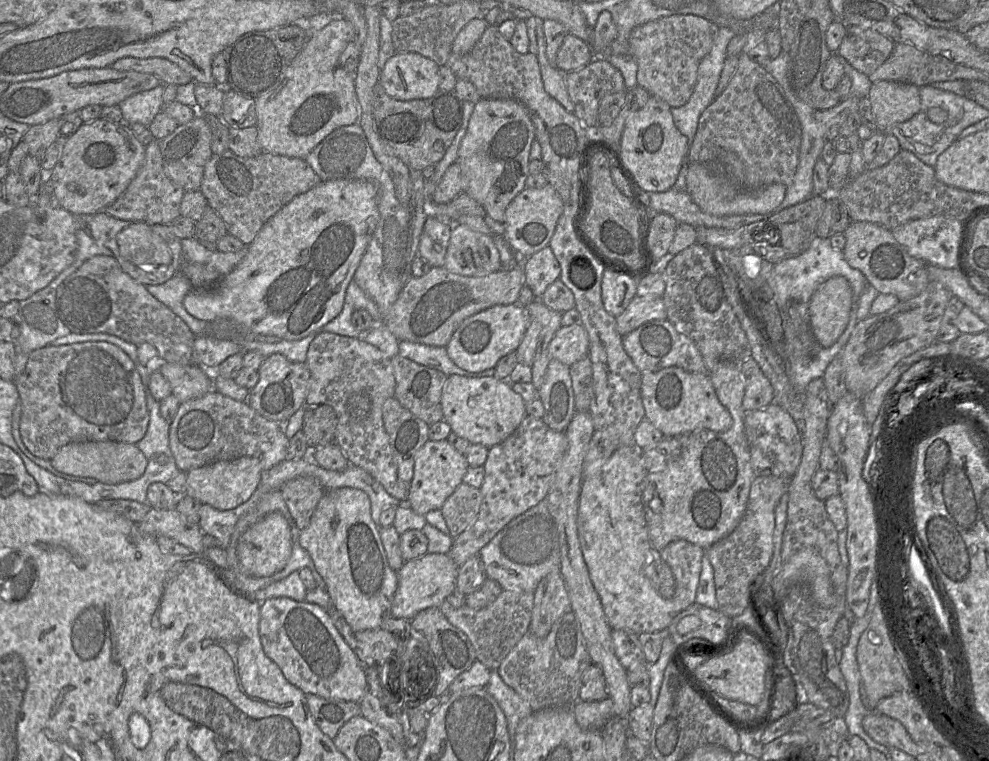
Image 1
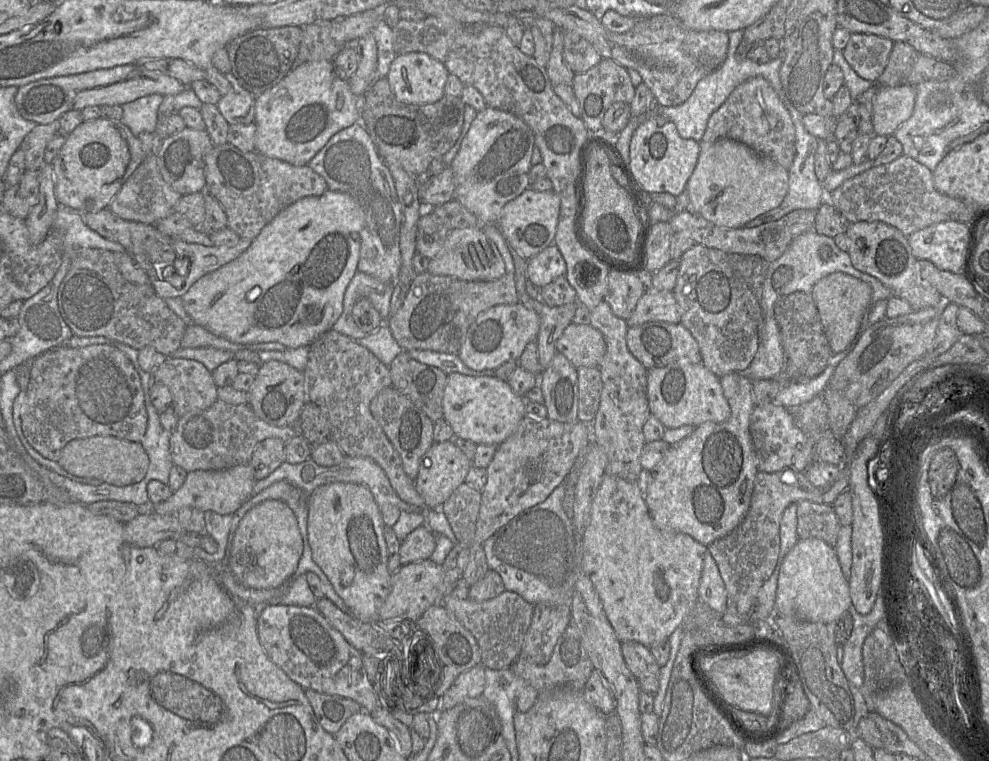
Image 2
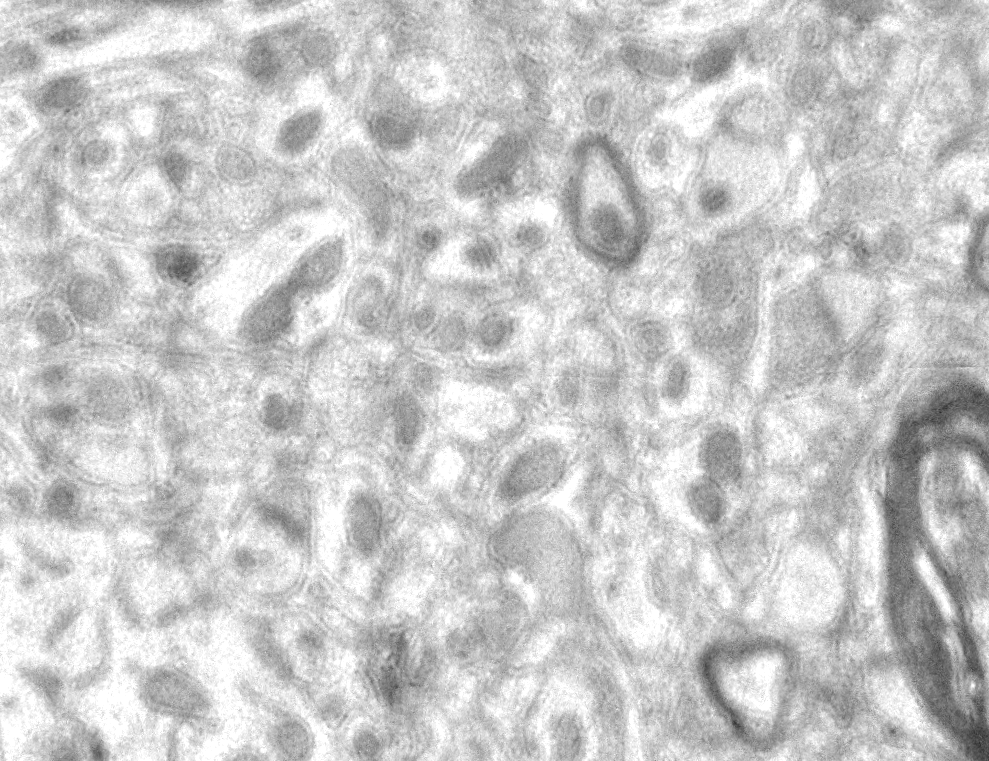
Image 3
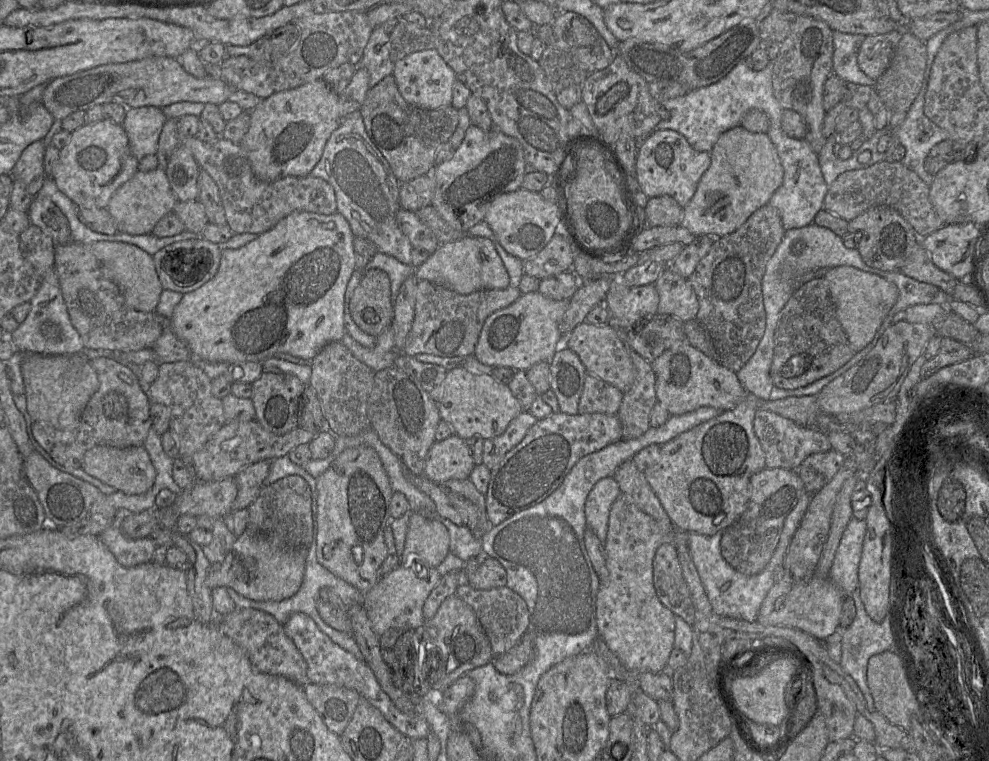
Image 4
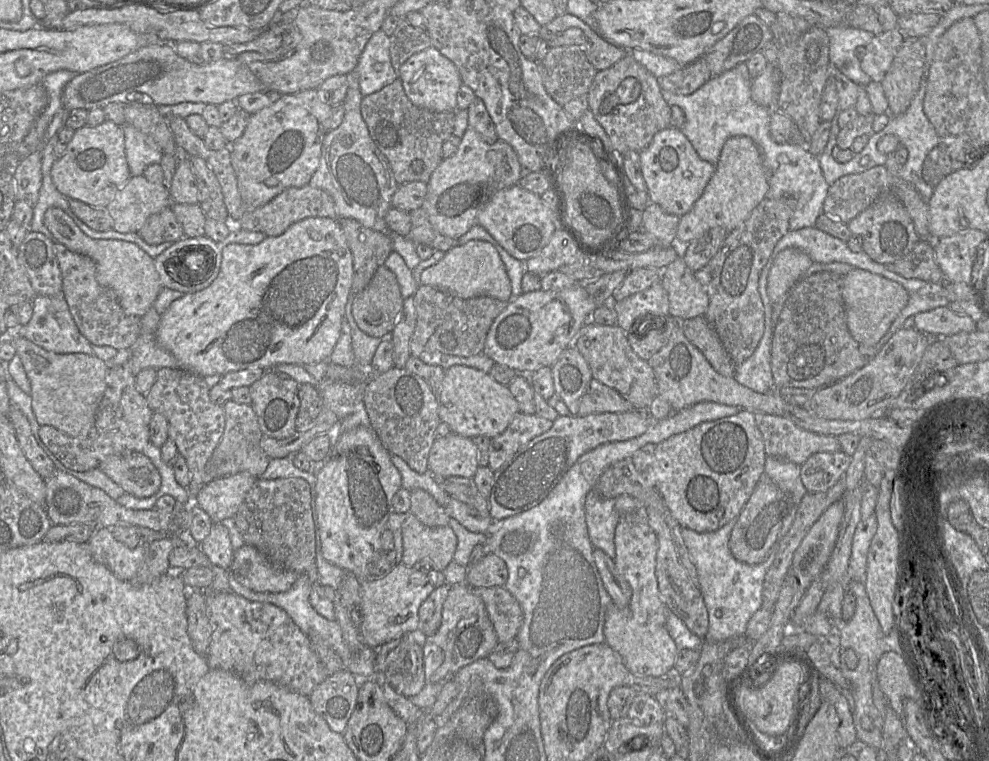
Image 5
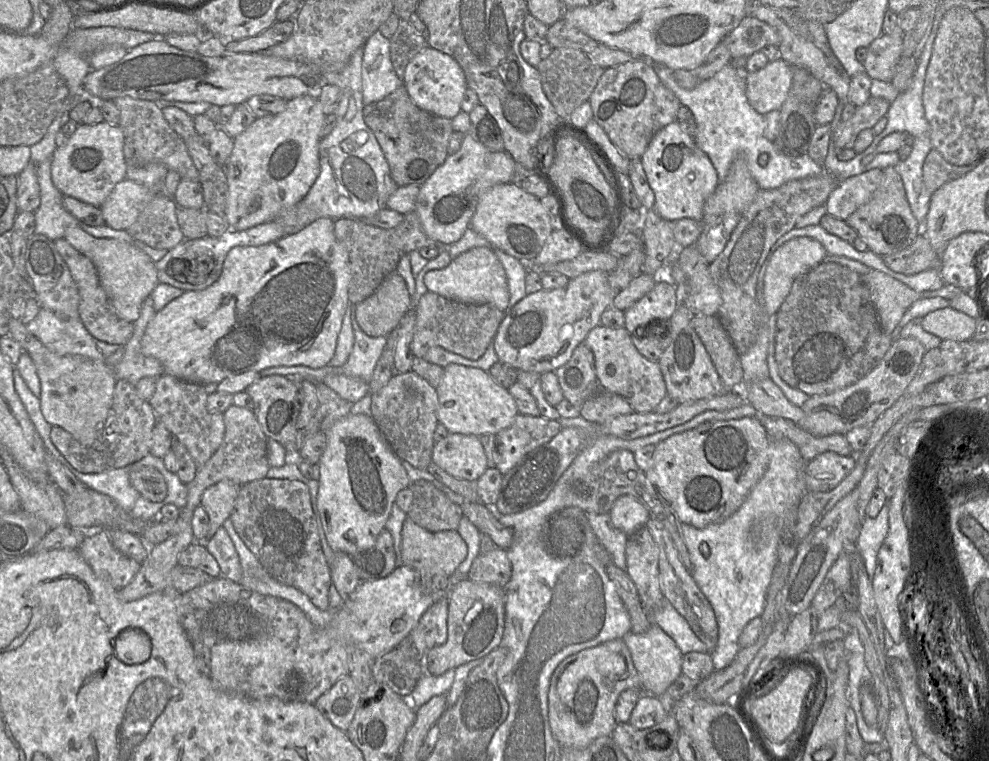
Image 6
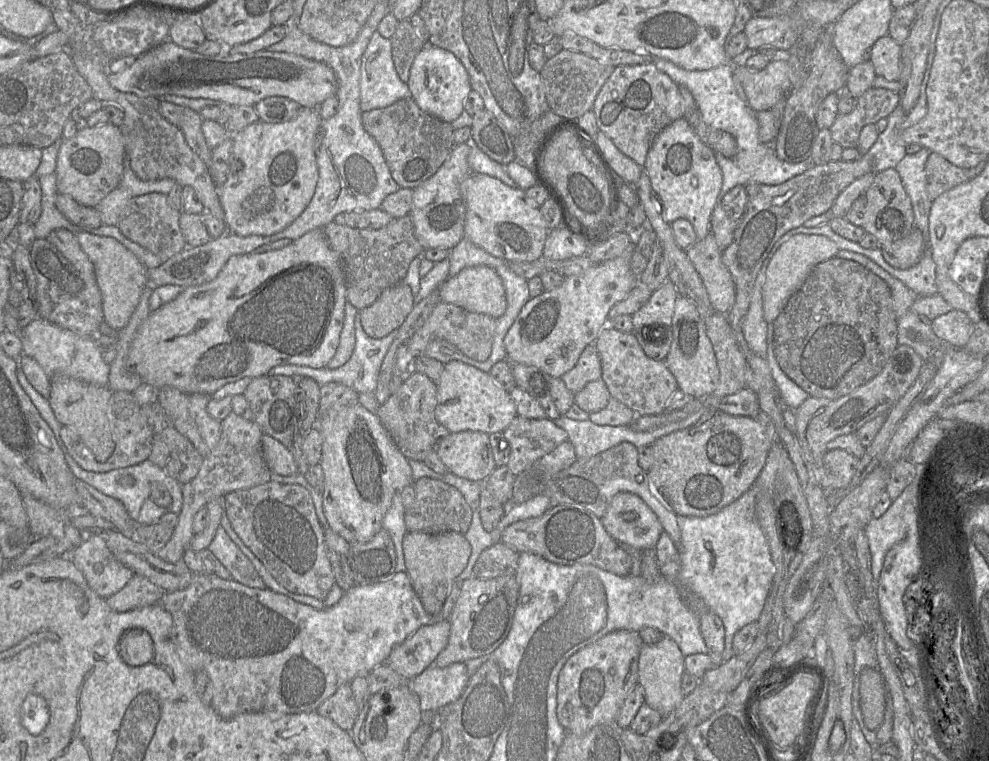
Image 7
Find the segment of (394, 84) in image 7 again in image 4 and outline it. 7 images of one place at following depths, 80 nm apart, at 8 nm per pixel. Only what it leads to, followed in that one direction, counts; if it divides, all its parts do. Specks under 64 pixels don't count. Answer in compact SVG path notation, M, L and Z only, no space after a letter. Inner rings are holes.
M381 26L373 29L358 66L367 69L370 75L370 88L386 76L393 74L394 62L390 59L390 35Z

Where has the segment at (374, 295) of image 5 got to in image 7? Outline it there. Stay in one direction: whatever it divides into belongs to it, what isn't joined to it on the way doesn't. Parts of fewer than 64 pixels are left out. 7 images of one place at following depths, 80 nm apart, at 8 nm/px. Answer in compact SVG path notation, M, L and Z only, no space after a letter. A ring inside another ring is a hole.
M401 281L386 288L373 304L359 311L362 328L371 338L385 337L401 326L414 305L411 288Z

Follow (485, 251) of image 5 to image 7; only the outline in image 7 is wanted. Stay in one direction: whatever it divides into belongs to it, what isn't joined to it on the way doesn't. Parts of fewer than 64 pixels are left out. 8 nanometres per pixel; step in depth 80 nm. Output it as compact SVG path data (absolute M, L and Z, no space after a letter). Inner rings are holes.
M488 266L469 267L447 278L439 287L442 301L459 306L467 311L487 314L495 319L507 308L506 292L500 276Z

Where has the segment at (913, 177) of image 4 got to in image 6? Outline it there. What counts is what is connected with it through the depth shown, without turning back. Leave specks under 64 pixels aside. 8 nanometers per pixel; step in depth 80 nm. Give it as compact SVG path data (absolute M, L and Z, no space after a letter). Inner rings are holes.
M875 168L839 182L825 203L827 214L846 221L870 200L882 177L883 169Z

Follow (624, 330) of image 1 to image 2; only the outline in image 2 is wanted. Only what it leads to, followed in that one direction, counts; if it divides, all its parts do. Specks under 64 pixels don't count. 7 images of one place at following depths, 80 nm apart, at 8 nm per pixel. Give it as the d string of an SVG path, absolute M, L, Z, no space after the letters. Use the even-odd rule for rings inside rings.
M647 289L626 322L629 327L654 321L680 323L681 316L682 309L678 305L673 291Z

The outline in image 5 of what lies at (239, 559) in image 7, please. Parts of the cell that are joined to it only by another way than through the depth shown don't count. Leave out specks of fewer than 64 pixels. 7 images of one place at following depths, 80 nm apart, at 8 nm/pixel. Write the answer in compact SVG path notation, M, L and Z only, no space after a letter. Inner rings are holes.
M213 523L208 536L199 543L211 566L228 569L231 565L234 549L229 530L223 523Z

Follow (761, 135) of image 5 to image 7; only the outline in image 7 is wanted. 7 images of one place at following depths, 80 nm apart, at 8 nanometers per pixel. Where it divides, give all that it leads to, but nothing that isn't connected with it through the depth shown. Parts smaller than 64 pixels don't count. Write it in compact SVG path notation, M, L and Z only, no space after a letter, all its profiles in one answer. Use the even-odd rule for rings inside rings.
M654 58L654 64L658 70L667 74L678 86L685 86L691 92L706 125L727 132L736 140L737 154L733 158L715 153L716 161L723 176L718 201L732 188L738 185L745 186L747 161L763 163L765 154L770 151L772 144L765 144L760 141L756 112L737 94L733 80L732 59L730 64L720 65L709 70L686 70L663 58Z

